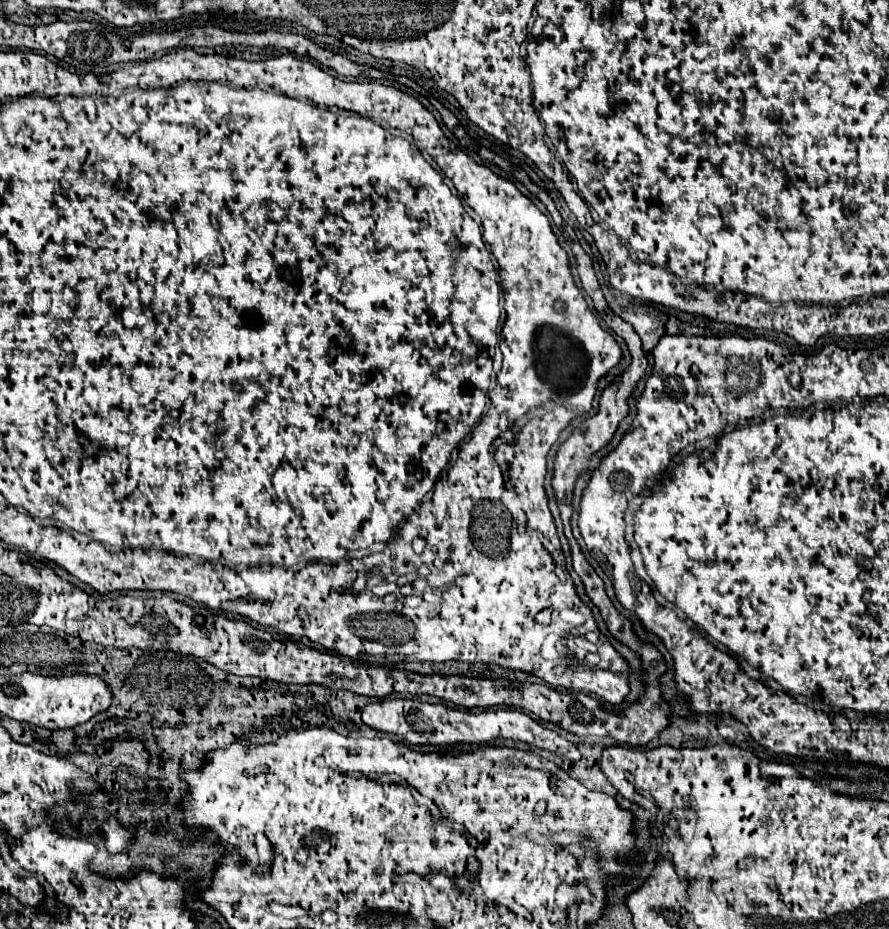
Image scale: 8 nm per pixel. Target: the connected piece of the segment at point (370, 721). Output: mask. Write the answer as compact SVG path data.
M375 700L363 708L363 722L375 730L393 734L397 740L409 746L437 746L437 744L489 744L493 738L513 738L527 742L529 746L547 748L561 756L569 756L573 760L579 758L579 750L561 738L557 732L543 728L533 722L527 714L519 710L487 710L487 712L467 712L449 708L445 704L427 704L421 700Z

